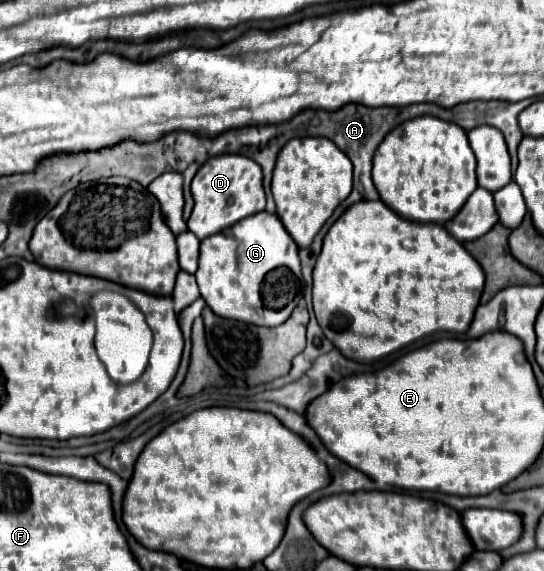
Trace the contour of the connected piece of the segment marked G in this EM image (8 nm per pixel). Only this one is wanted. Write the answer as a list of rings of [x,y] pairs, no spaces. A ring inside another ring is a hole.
[[[257,212],[243,218],[241,222],[205,238],[199,251],[195,278],[203,300],[217,316],[257,326],[279,326],[291,316],[293,310],[281,308],[287,308],[301,292],[299,246],[293,242],[277,214]],[[269,272],[275,272],[275,296],[271,288],[263,290]]]

